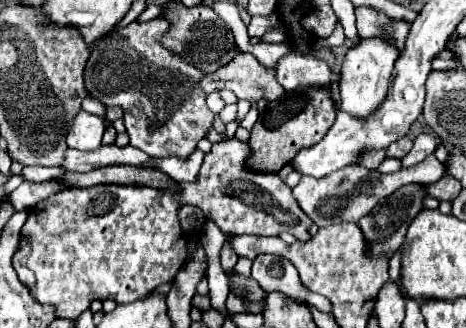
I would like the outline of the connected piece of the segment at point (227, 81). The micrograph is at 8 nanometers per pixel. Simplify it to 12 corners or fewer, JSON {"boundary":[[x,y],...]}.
{"boundary":[[251,54],[205,74],[207,94],[233,90],[251,104],[285,94],[275,72]]}

